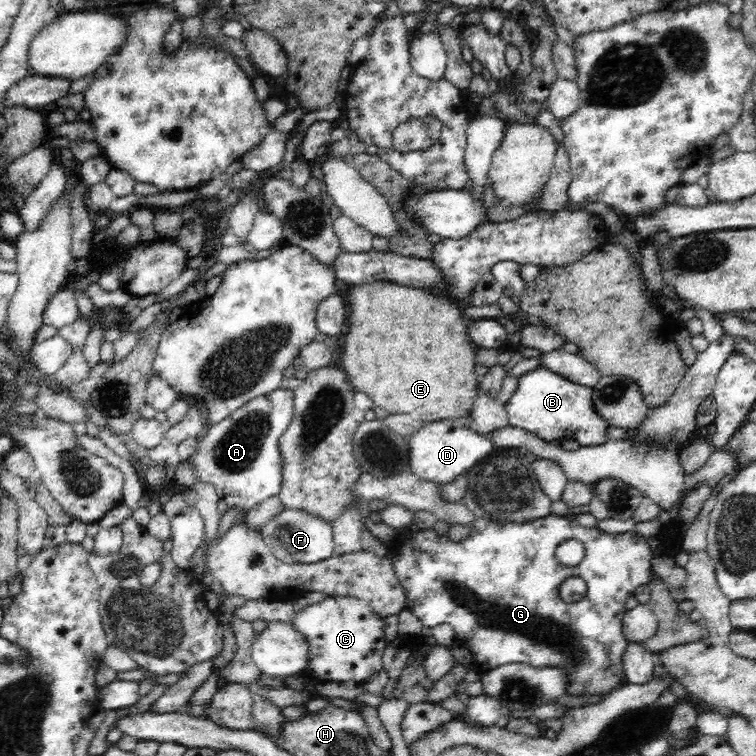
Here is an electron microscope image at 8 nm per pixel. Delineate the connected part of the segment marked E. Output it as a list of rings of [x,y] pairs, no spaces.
[[[372,281],[353,285],[348,290],[348,308],[350,308],[350,316],[348,316],[348,332],[344,340],[344,352],[340,360],[343,371],[347,374],[348,382],[353,386],[355,392],[364,392],[374,402],[375,406],[384,408],[390,414],[413,414],[418,419],[425,423],[436,421],[444,421],[455,419],[458,417],[468,416],[471,410],[474,409],[476,396],[478,396],[479,381],[474,373],[476,365],[476,352],[478,347],[472,342],[469,337],[467,328],[468,321],[463,316],[463,306],[455,304],[448,299],[448,296],[440,294],[440,292],[430,289],[421,289],[402,284],[392,284],[390,281]]]

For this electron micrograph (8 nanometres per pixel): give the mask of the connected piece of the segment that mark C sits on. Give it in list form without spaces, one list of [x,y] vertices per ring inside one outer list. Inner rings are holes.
[[[327,596],[294,614],[293,628],[308,645],[308,668],[305,674],[324,682],[366,682],[382,668],[384,650],[384,621],[371,606],[356,597]]]

